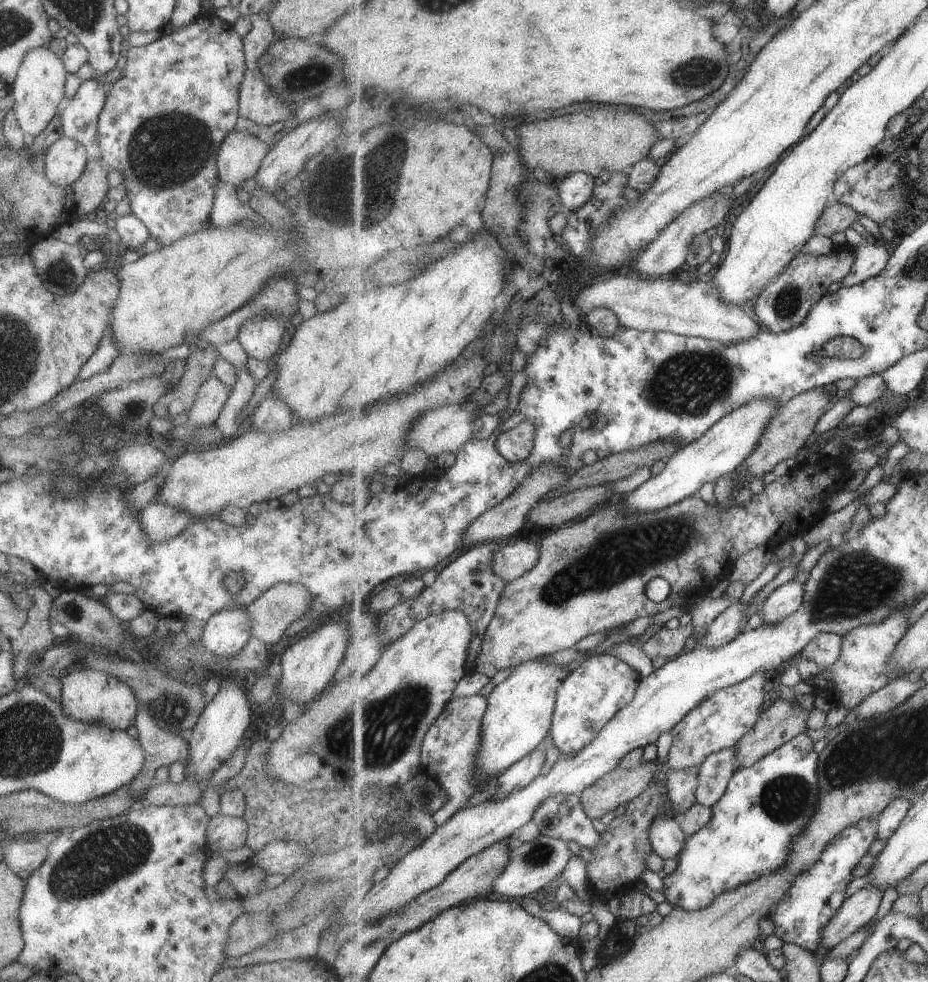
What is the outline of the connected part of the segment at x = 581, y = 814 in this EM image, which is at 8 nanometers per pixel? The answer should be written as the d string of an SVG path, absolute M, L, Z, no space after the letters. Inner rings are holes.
M555 794L547 798L533 814L533 821L541 834L557 840L573 841L591 850L601 842L602 834L593 827L580 795Z

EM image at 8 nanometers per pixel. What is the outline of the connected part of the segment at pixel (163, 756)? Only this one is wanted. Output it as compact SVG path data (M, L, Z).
M137 701L137 712L134 718L134 726L137 730L137 736L145 760L143 760L143 768L141 774L153 774L153 770L159 766L169 766L177 760L182 761L187 766L188 750L187 743L177 734L165 732L157 726L157 722L153 720L151 712L147 712L147 708Z

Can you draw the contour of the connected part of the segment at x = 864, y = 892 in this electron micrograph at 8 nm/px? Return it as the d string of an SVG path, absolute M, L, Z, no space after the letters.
M869 885L850 896L821 932L823 942L819 948L831 950L849 936L853 936L855 932L859 932L863 926L867 926L873 920L873 916L879 912L883 898L881 888Z

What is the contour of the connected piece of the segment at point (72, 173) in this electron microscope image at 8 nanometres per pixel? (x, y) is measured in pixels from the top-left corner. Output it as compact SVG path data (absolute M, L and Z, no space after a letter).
M61 135L45 152L44 173L47 180L59 188L71 187L83 172L87 160L86 147Z

